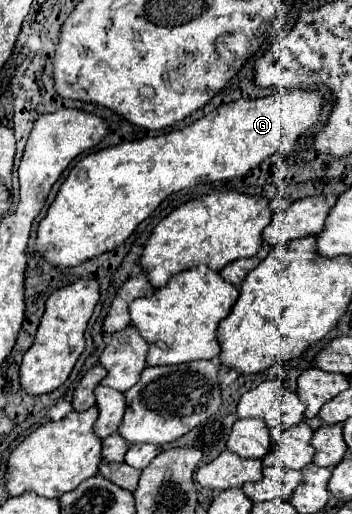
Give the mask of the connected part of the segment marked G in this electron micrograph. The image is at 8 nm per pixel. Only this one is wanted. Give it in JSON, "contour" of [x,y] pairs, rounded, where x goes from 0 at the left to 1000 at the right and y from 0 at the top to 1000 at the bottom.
{"contour":[[[824,175],[790,179],[756,191],[679,193],[614,210],[608,218],[574,226],[540,245],[489,253],[438,268],[403,268],[375,276],[347,276],[335,284],[290,288],[239,304],[193,339],[170,362],[159,389],[142,397],[131,420],[108,436],[102,451],[102,486],[108,494],[159,521],[205,521],[256,502],[273,502],[318,482],[341,479],[381,444],[415,428],[460,389],[489,374],[545,366],[574,354],[614,354],[642,346],[693,342],[705,331],[727,327],[750,307],[773,300],[801,300],[815,307],[830,300],[841,272],[864,261],[909,226],[920,191],[903,179]]]}

